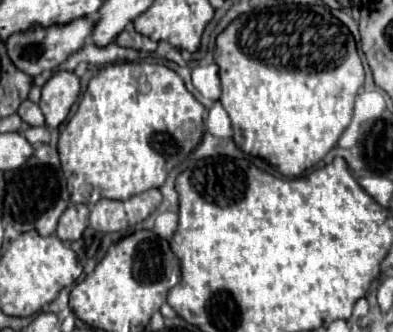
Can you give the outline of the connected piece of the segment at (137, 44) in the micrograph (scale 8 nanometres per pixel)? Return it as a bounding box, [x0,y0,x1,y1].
[115,24,157,52]

